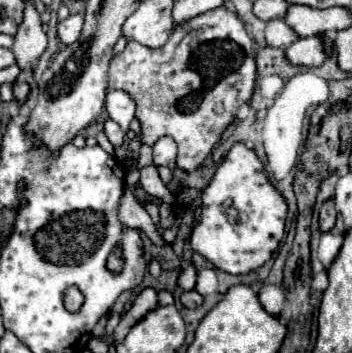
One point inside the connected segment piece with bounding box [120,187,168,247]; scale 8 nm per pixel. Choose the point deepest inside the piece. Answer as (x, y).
(132, 214)

